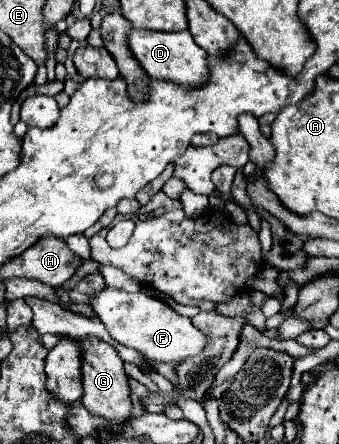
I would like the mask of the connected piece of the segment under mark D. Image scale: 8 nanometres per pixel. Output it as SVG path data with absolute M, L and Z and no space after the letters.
M131 28L127 34L127 46L133 52L133 58L139 62L139 66L147 72L151 78L177 82L183 86L199 86L205 84L207 76L207 64L205 56L207 52L203 48L197 48L193 36L189 36L189 30L181 32L153 32L153 30L135 30Z

